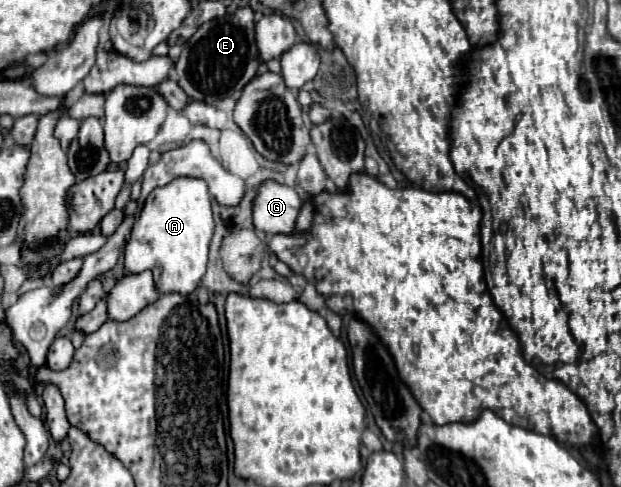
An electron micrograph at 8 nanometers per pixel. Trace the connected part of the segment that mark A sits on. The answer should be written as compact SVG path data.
M175 178L147 196L123 252L125 270L139 274L149 268L159 292L191 294L205 274L211 236L213 212L207 184L201 178Z

